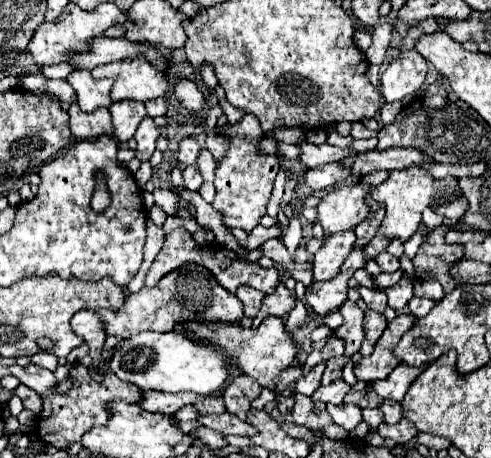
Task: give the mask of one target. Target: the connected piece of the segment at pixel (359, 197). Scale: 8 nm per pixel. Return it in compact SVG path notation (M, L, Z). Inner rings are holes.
M366 184L340 186L330 190L318 204L316 222L326 234L354 230L356 224L366 220L370 208L364 204L364 196L370 192Z

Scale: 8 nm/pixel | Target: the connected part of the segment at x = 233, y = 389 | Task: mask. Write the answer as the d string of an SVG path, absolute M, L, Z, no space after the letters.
M246 374L236 376L234 380L230 380L224 386L224 404L226 410L234 416L238 416L240 420L246 420L246 414L250 410L250 402L260 394L260 384L256 380L252 380Z

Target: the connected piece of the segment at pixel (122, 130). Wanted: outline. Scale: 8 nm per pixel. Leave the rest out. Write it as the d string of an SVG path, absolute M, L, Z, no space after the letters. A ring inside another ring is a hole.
M122 100L122 102L114 102L110 106L110 114L112 114L114 138L118 142L126 142L134 136L140 120L146 116L146 110L144 110L142 102Z

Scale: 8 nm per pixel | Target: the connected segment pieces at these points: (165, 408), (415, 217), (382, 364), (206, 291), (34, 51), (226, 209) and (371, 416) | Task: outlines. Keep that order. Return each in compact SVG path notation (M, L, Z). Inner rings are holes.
M144 390L142 398L136 402L142 410L148 412L162 412L162 414L174 414L178 408L182 408L184 404L194 404L198 398L202 398L200 394L192 394L192 392L184 392L184 394L170 394L170 392L152 392L152 390Z
M420 166L414 168L406 168L406 170L394 170L390 172L388 180L382 182L380 186L372 188L372 198L376 202L380 202L386 210L386 216L378 228L378 234L370 240L370 244L366 246L366 256L368 260L372 260L376 254L380 254L382 250L386 250L388 242L392 238L402 238L408 240L418 224L420 224L420 214L424 212L424 208L432 208L434 212L440 212L444 218L456 222L468 208L468 202L464 198L456 198L456 190L458 188L458 180L456 178L444 178L444 180L434 180L428 172L424 172Z
M400 314L392 322L388 322L384 334L380 336L380 340L374 346L374 352L368 358L364 358L360 364L354 366L354 374L356 374L358 382L382 380L400 364L394 358L392 348L398 344L400 336L410 330L414 320L416 318L412 314Z
M188 264L188 266L190 266L190 270L178 268L178 272L168 272L154 288L144 286L140 292L130 294L118 312L96 308L96 314L100 316L104 330L108 334L114 334L120 338L130 338L144 330L168 332L182 322L210 324L210 322L240 320L242 318L240 300L234 294L226 292L226 288L222 288L218 284L218 280L214 280L214 276L210 276L210 272L206 272L206 268L202 268L202 264Z
M68 4L54 22L44 22L34 32L34 36L30 40L30 48L26 48L26 54L30 54L38 64L48 64L48 66L60 64L68 50L86 50L88 42L94 36L102 36L106 28L110 28L116 22L124 22L124 20L126 20L126 12L118 10L114 4L100 4L92 12L80 10L78 6Z
M246 114L236 126L228 126L226 136L230 136L232 142L224 160L216 164L216 180L214 180L216 198L212 206L224 214L226 226L234 226L250 232L254 226L260 224L262 216L266 216L266 204L272 194L272 186L278 174L280 162L276 156L266 156L256 152L256 144L264 136L256 116ZM248 180L252 180L252 184Z
M364 408L364 410L362 410L362 420L370 426L368 432L376 432L380 420L384 420L384 418L380 418L380 416L382 416L382 412L380 412L378 408Z

